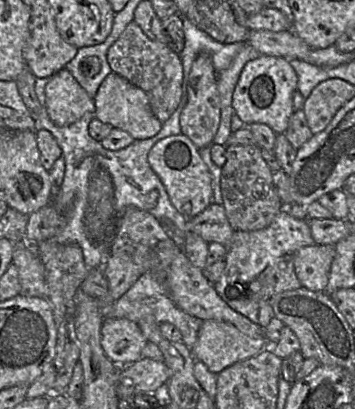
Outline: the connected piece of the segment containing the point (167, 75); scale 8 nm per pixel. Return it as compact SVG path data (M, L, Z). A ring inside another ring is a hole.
M130 22L107 51L111 71L144 90L153 114L162 123L178 109L183 98L184 69L179 53L169 45L151 40L135 22Z

